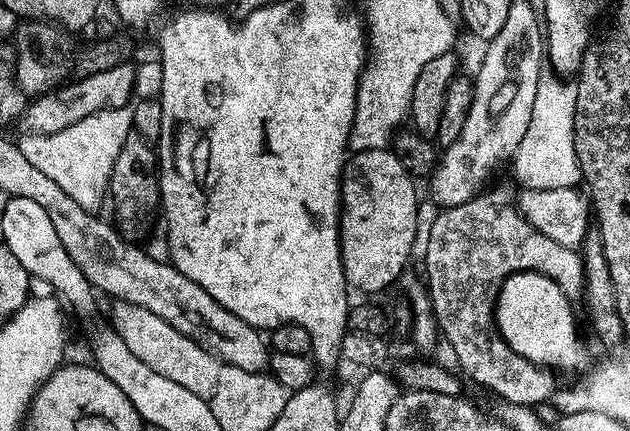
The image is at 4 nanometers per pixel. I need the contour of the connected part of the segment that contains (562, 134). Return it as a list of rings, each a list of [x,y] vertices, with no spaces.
[[[547,72],[537,84],[537,100],[533,100],[533,116],[529,128],[513,159],[515,178],[520,187],[529,190],[578,187],[583,173],[573,144],[573,116],[575,115],[575,88],[570,81]]]

